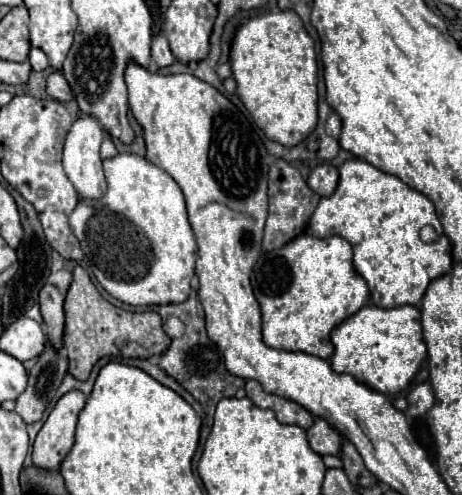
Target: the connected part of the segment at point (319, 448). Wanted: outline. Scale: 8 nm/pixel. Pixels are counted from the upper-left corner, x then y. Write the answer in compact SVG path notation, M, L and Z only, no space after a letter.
M314 418L314 424L306 430L310 448L324 456L324 454L334 454L340 456L340 434L324 420L324 418Z

